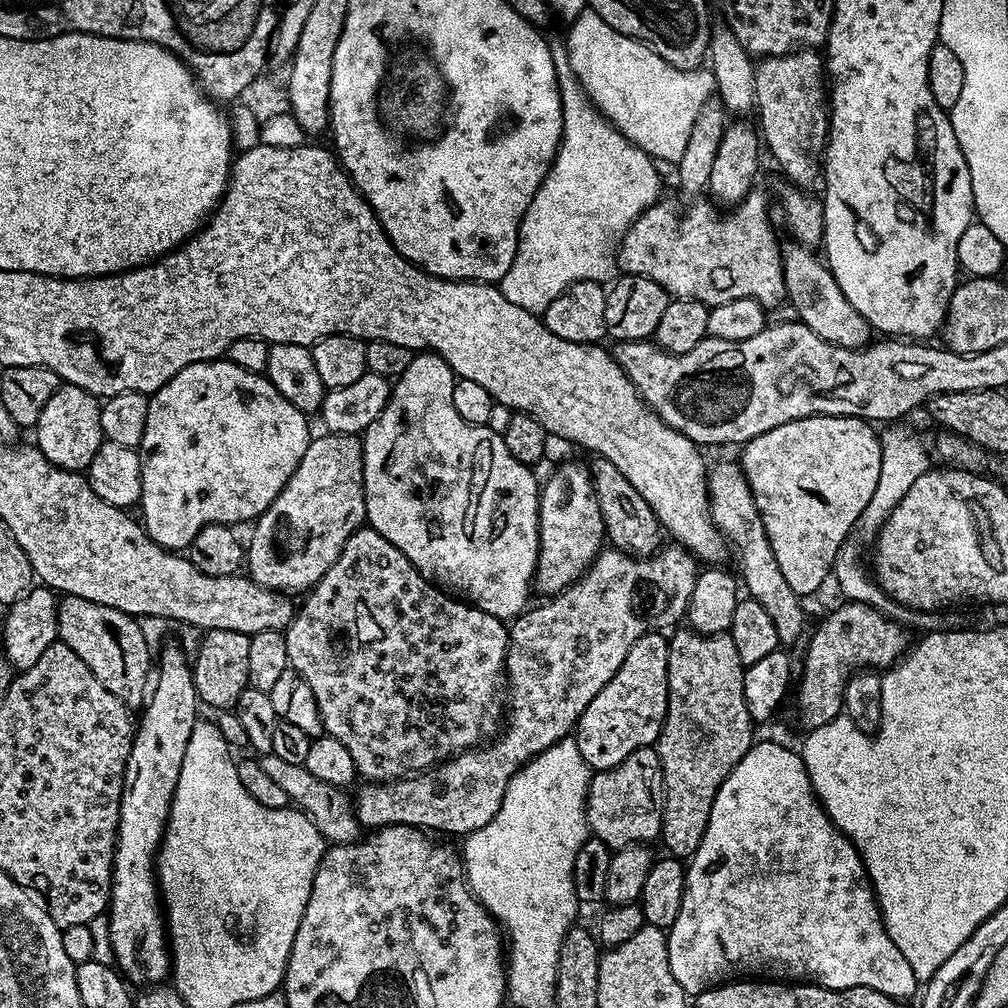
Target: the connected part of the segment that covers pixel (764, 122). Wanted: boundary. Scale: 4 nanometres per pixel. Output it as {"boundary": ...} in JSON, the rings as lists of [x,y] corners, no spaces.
{"boundary":[[[801,48],[794,52],[787,52],[785,56],[765,56],[756,64],[756,77],[754,78],[754,86],[756,87],[756,107],[754,109],[755,115],[760,115],[760,124],[758,123],[758,132],[762,137],[763,147],[770,155],[776,159],[776,164],[793,180],[793,185],[804,186],[800,184],[812,184],[817,183],[818,173],[822,168],[822,157],[826,147],[826,141],[828,139],[828,130],[830,127],[830,100],[826,95],[826,64],[822,59],[819,51],[811,48]]]}

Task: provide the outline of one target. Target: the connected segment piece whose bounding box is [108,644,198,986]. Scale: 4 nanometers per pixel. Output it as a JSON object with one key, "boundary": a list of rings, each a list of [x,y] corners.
{"boundary":[[[168,644],[161,650],[160,656],[158,652],[158,671],[154,676],[154,687],[151,689],[150,695],[143,705],[142,711],[144,713],[138,716],[138,723],[134,728],[132,749],[124,767],[124,789],[122,790],[122,798],[120,799],[120,821],[116,827],[116,853],[112,859],[112,895],[110,897],[110,916],[112,912],[112,921],[108,924],[108,940],[112,943],[113,958],[111,957],[111,959],[114,961],[115,967],[122,973],[125,981],[132,986],[135,986],[135,984],[140,984],[139,986],[159,984],[170,972],[170,940],[166,935],[166,917],[162,911],[162,897],[156,883],[156,854],[160,850],[160,841],[164,839],[164,828],[168,825],[168,815],[172,809],[172,795],[178,784],[178,774],[182,770],[182,758],[186,758],[186,742],[190,742],[190,734],[194,730],[198,719],[196,708],[198,709],[198,697],[196,687],[192,681],[192,665],[189,657],[188,659],[184,657],[184,652],[178,645]]]}

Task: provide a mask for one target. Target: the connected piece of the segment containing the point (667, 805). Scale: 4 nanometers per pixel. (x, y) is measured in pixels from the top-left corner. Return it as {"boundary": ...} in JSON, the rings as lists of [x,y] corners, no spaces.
{"boundary":[[[673,631],[668,642],[668,709],[660,739],[654,745],[664,771],[664,817],[659,839],[664,840],[667,855],[672,858],[690,858],[702,846],[702,834],[706,834],[710,810],[722,782],[754,743],[754,721],[746,710],[744,697],[746,665],[738,658],[731,635],[703,636],[700,632],[683,631]]]}

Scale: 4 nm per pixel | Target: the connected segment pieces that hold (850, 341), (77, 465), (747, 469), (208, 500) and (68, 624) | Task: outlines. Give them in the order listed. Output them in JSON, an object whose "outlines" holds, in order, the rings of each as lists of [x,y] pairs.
{"outlines":[[[[785,243],[782,248],[784,295],[787,303],[792,303],[792,308],[796,311],[795,319],[810,330],[814,330],[818,338],[834,346],[865,347],[873,339],[874,330],[866,322],[866,318],[862,318],[862,314],[858,314],[858,310],[854,310],[854,306],[846,302],[846,294],[842,294],[838,282],[834,282],[834,274],[829,270],[827,263],[819,255],[814,256],[811,247],[791,243]]],[[[61,383],[59,390],[50,394],[50,402],[46,402],[34,426],[35,447],[54,466],[83,473],[90,462],[94,462],[94,454],[98,454],[101,444],[105,443],[100,406],[101,401],[86,390],[73,384]]],[[[807,416],[774,426],[774,430],[758,434],[758,438],[739,449],[738,463],[754,494],[774,558],[778,558],[782,575],[796,596],[814,595],[823,586],[824,579],[833,575],[839,548],[853,535],[859,515],[870,505],[870,498],[878,488],[885,449],[872,428],[875,427],[869,421],[853,416]]],[[[221,358],[218,360],[203,360],[194,362],[174,378],[170,378],[157,392],[148,396],[148,409],[146,410],[146,430],[142,434],[142,442],[138,449],[140,454],[140,469],[142,470],[142,490],[140,491],[140,502],[138,505],[139,515],[142,517],[145,532],[148,537],[161,544],[162,547],[169,550],[186,550],[190,542],[194,542],[194,534],[202,530],[202,526],[211,524],[226,524],[229,526],[241,526],[249,520],[255,521],[264,513],[278,498],[278,494],[286,486],[286,482],[294,474],[298,462],[302,462],[302,454],[306,454],[306,446],[310,439],[308,433],[309,417],[300,412],[293,404],[286,402],[282,394],[268,380],[267,375],[250,370],[242,370],[233,360]]],[[[64,596],[56,605],[59,643],[70,646],[70,650],[74,650],[74,654],[78,654],[78,658],[90,666],[94,678],[98,678],[98,682],[102,682],[102,686],[106,686],[114,698],[129,706],[145,703],[150,688],[150,673],[154,668],[154,656],[148,653],[148,640],[140,624],[137,617],[86,598]]]]}

